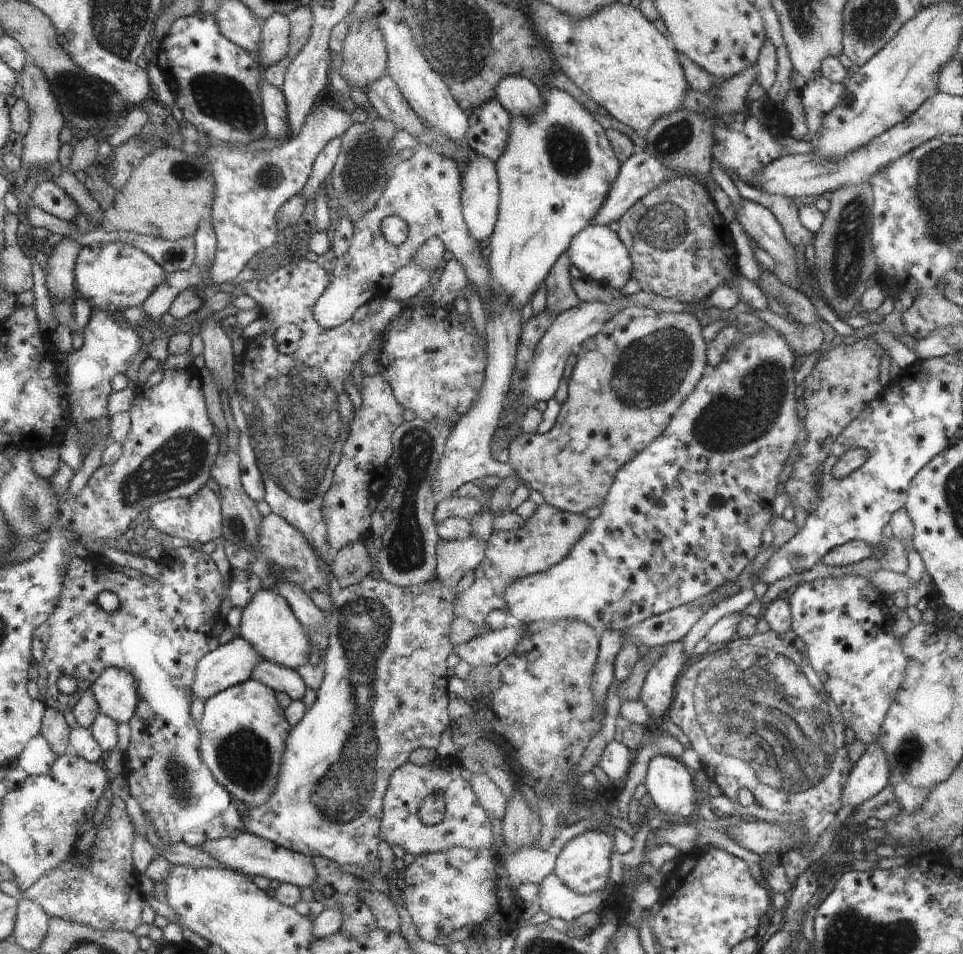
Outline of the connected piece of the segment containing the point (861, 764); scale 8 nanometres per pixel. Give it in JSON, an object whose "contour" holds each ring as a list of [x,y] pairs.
{"contour":[[[880,742],[866,745],[864,754],[853,763],[854,769],[846,785],[846,805],[857,806],[878,794],[890,783],[890,772]]]}

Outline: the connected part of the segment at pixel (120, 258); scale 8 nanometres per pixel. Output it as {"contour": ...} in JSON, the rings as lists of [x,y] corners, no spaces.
{"contour":[[[112,242],[84,247],[78,259],[76,284],[82,296],[92,302],[94,310],[100,308],[104,312],[115,313],[134,306],[144,307],[145,302],[168,276],[169,273],[162,268],[161,263],[146,251],[126,242]]]}

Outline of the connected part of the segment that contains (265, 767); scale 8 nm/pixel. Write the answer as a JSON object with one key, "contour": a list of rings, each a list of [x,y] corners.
{"contour":[[[249,679],[207,701],[202,732],[202,758],[237,800],[250,808],[268,802],[277,789],[290,726],[276,700],[276,691]]]}

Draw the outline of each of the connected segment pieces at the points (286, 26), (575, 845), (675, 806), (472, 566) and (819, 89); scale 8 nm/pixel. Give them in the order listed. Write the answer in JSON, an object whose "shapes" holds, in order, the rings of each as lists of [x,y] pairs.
{"shapes":[[[[276,13],[265,19],[260,32],[260,61],[264,68],[276,64],[287,56],[291,28],[289,18]]],[[[590,830],[572,838],[558,854],[555,869],[556,876],[576,894],[584,895],[592,892],[604,892],[608,888],[610,875],[610,858],[615,850],[613,836],[604,831]]],[[[666,755],[650,759],[643,780],[653,806],[665,815],[682,816],[690,820],[692,804],[692,771],[684,762]]],[[[473,530],[464,540],[440,542],[436,548],[435,574],[446,586],[456,588],[464,574],[475,572],[485,557],[485,544]]],[[[822,76],[807,81],[801,99],[808,132],[818,132],[824,116],[840,104],[846,85],[846,82],[833,83]]]]}

